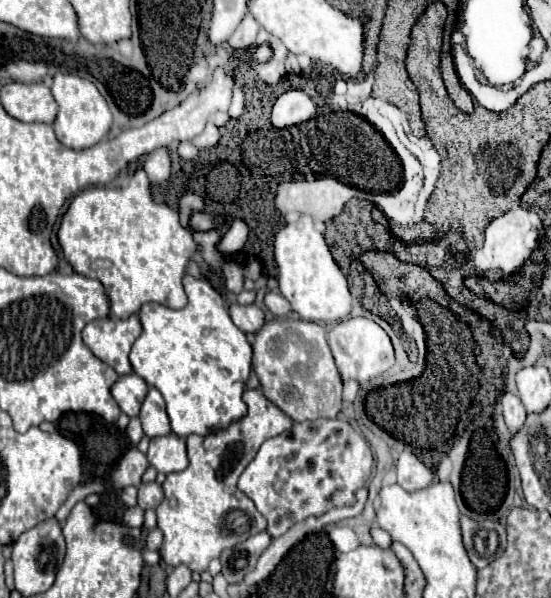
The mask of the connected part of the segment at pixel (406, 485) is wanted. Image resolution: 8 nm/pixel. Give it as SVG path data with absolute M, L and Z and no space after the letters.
M407 448L399 456L397 484L407 492L417 492L433 482L433 472Z

